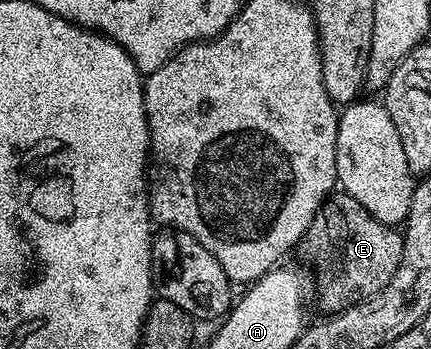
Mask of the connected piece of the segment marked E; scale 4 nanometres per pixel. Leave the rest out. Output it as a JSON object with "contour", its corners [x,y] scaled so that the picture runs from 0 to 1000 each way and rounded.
{"contour":[[[773,556],[754,573],[691,702],[691,722],[724,754],[729,860],[731,868],[733,860],[742,868],[752,900],[794,894],[877,842],[900,817],[905,797],[914,797],[914,774],[923,774],[923,751],[933,751],[935,713],[937,682],[926,650],[877,639],[854,610],[849,590],[840,590],[840,579],[831,579],[819,562],[805,556]]]}

